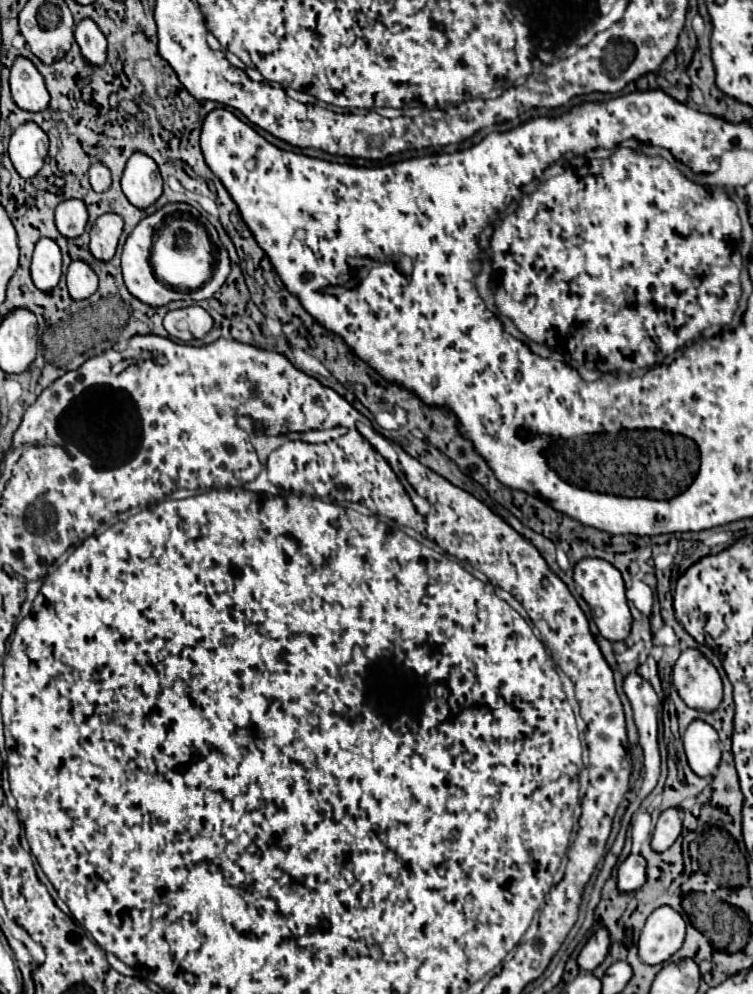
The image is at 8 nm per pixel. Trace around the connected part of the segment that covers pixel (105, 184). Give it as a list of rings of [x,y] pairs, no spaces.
[[[95,163],[89,169],[89,181],[91,181],[91,187],[97,193],[105,193],[111,187],[111,173],[109,173],[109,169],[105,165]]]

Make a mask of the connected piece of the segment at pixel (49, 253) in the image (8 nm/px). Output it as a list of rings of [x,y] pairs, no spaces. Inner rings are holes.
[[[39,239],[31,261],[31,277],[37,289],[51,291],[61,279],[61,251],[53,239]]]

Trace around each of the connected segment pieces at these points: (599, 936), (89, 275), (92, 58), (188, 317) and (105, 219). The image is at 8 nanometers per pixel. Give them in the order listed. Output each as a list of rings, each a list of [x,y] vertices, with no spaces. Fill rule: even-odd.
[[[597,929],[577,957],[579,969],[581,971],[593,971],[595,967],[599,967],[603,963],[607,951],[609,951],[609,935],[605,929]]]
[[[73,261],[69,265],[65,279],[67,279],[67,289],[71,293],[71,299],[75,301],[83,301],[91,297],[91,293],[95,293],[97,289],[97,275],[83,261]]]
[[[83,19],[77,25],[75,41],[81,47],[81,55],[89,65],[93,65],[93,67],[105,65],[105,61],[107,61],[107,39],[91,19]]]
[[[191,305],[185,309],[169,311],[165,315],[163,325],[171,337],[177,337],[181,341],[191,341],[205,337],[213,329],[213,319],[203,307]]]
[[[115,213],[101,215],[91,227],[91,255],[99,261],[111,261],[123,233],[123,219]]]

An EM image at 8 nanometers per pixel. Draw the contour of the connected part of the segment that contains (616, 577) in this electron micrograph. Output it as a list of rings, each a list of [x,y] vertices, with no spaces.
[[[581,559],[575,565],[575,583],[583,589],[581,595],[587,601],[587,605],[593,611],[593,621],[599,627],[599,633],[607,639],[607,641],[625,641],[625,637],[631,631],[631,613],[627,607],[627,599],[625,599],[625,585],[623,585],[623,577],[621,573],[607,561],[603,559]]]

